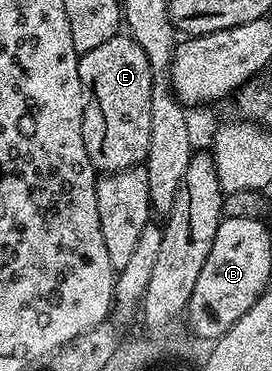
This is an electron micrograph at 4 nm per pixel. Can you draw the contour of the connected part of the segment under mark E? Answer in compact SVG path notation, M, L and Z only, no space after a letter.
M128 35L112 37L107 39L107 43L95 47L95 51L80 54L77 70L85 92L83 147L87 147L93 168L107 174L133 169L142 164L147 155L147 147L151 147L151 91L154 75L143 47L139 47L137 40Z

